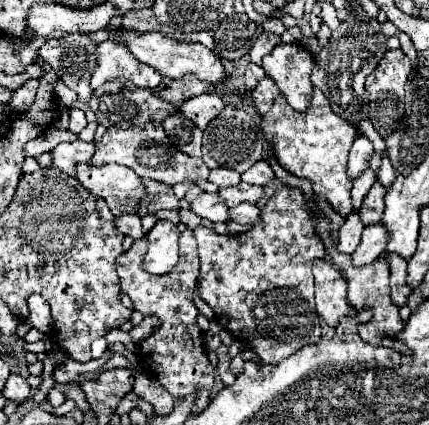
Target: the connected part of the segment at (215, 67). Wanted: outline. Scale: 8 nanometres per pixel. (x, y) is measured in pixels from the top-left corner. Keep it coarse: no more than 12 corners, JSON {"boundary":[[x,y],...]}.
{"boundary":[[100,29],[90,41],[124,43],[162,77],[194,73],[222,83],[222,59],[200,43],[162,33]]}

